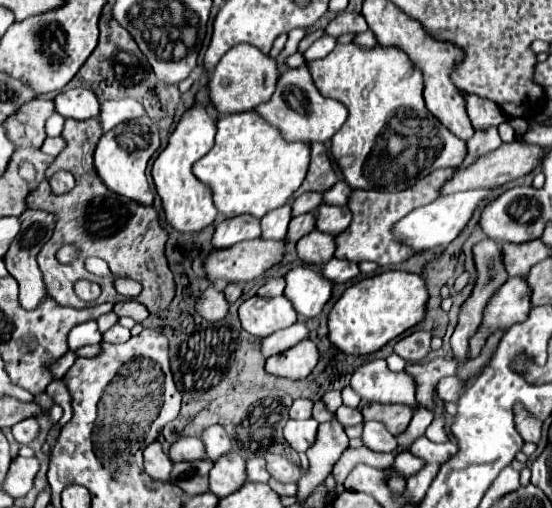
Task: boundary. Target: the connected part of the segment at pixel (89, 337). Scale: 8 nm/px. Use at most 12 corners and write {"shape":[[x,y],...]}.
{"shape":[[95,320],[69,332],[69,348],[99,344],[103,334]]}

